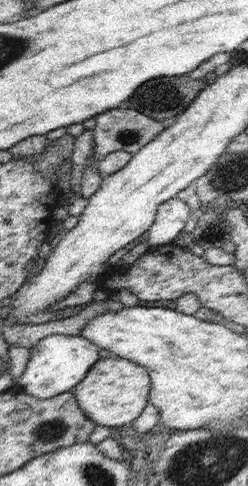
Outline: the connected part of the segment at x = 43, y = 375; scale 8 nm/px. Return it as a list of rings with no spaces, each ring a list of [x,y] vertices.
[[[53,334],[42,338],[29,350],[29,361],[16,388],[39,399],[51,399],[73,390],[82,379],[85,379],[91,366],[99,360],[100,348],[80,334],[76,336]]]

